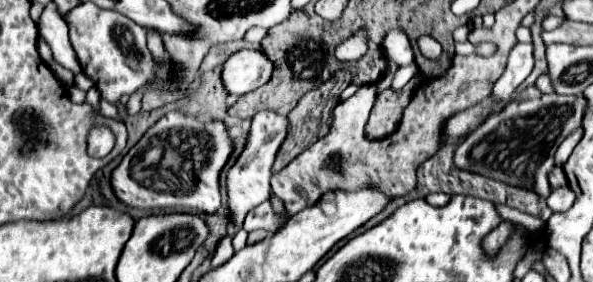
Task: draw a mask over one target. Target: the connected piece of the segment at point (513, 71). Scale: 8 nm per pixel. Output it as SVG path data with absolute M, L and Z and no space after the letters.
M517 43L517 47L513 47L513 53L509 53L509 61L503 77L493 89L493 95L499 99L497 103L499 109L513 97L515 89L529 77L529 73L533 71L533 65L535 65L533 43Z

